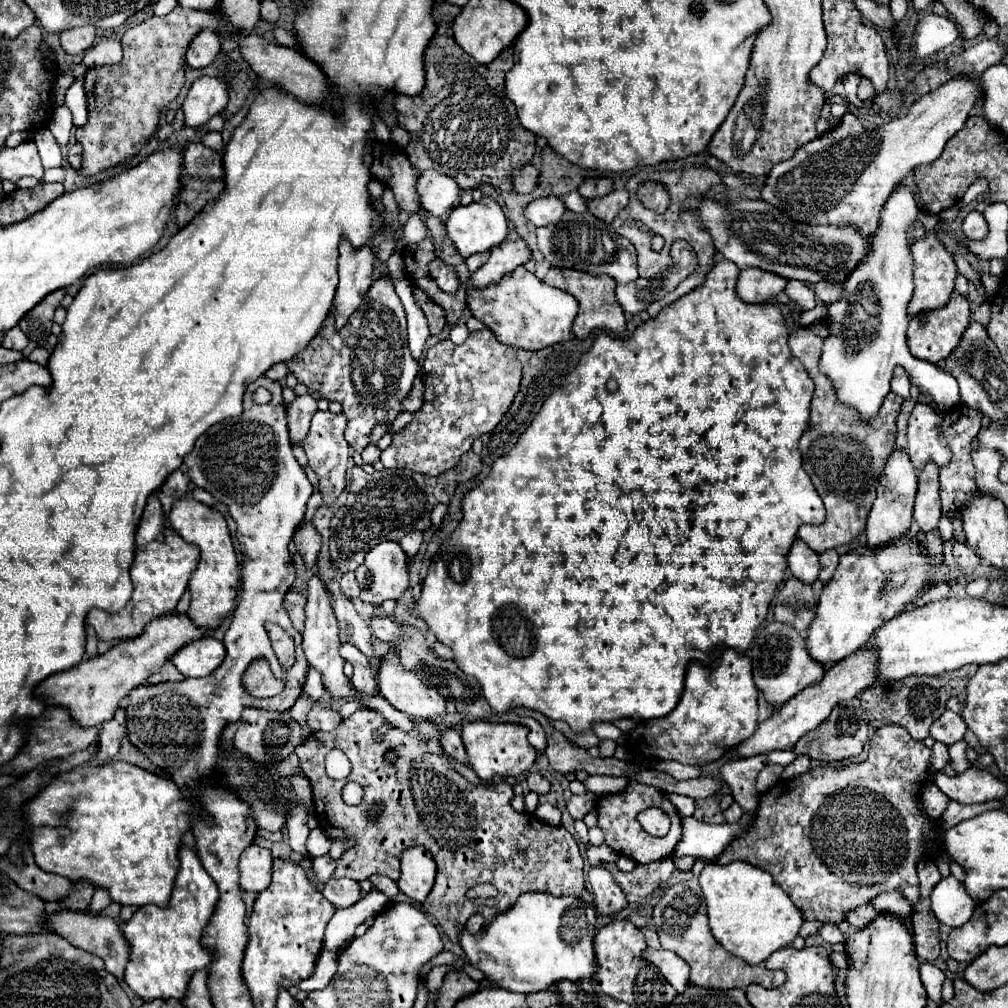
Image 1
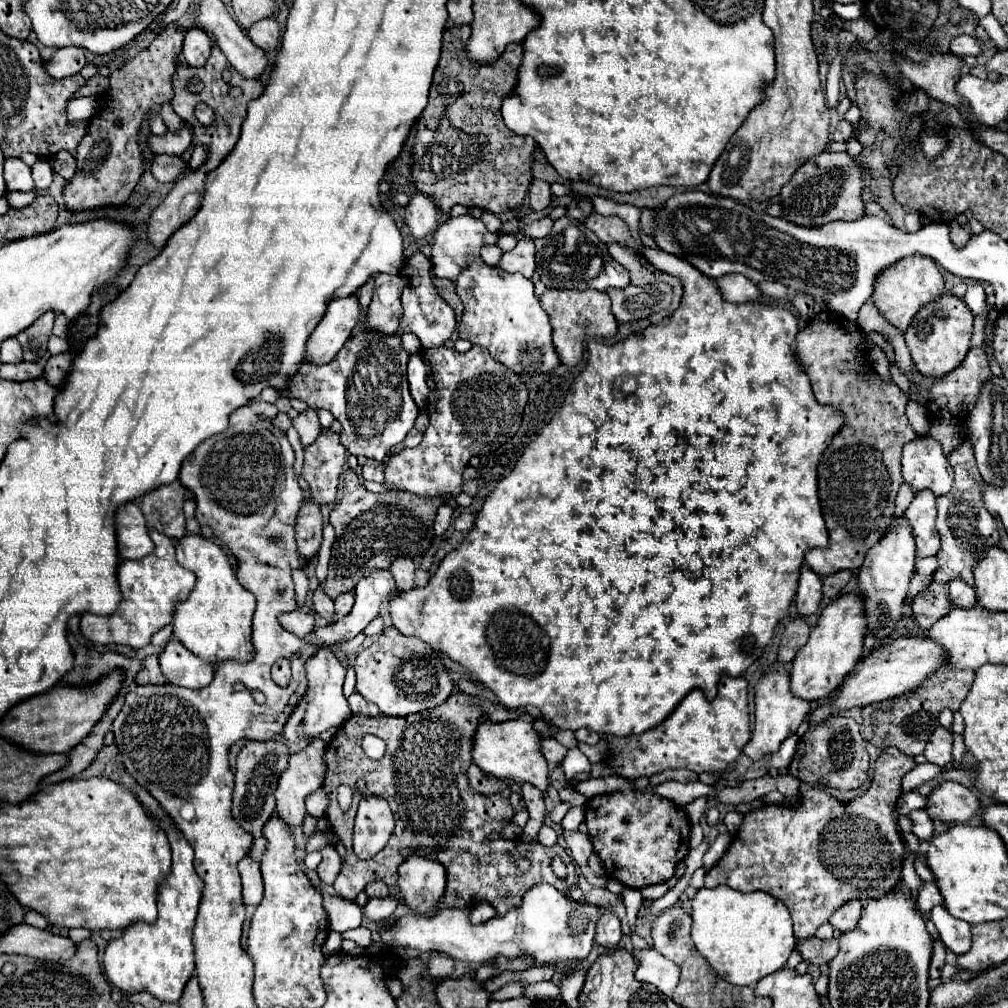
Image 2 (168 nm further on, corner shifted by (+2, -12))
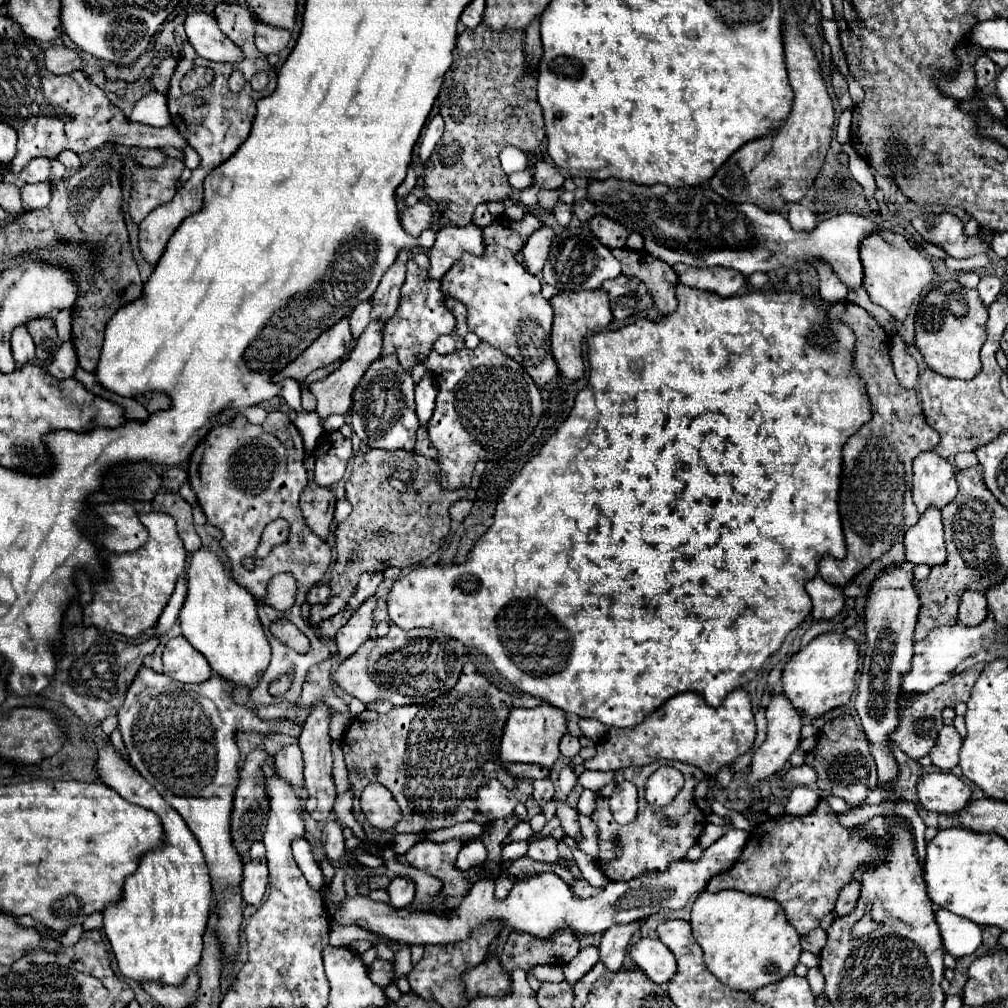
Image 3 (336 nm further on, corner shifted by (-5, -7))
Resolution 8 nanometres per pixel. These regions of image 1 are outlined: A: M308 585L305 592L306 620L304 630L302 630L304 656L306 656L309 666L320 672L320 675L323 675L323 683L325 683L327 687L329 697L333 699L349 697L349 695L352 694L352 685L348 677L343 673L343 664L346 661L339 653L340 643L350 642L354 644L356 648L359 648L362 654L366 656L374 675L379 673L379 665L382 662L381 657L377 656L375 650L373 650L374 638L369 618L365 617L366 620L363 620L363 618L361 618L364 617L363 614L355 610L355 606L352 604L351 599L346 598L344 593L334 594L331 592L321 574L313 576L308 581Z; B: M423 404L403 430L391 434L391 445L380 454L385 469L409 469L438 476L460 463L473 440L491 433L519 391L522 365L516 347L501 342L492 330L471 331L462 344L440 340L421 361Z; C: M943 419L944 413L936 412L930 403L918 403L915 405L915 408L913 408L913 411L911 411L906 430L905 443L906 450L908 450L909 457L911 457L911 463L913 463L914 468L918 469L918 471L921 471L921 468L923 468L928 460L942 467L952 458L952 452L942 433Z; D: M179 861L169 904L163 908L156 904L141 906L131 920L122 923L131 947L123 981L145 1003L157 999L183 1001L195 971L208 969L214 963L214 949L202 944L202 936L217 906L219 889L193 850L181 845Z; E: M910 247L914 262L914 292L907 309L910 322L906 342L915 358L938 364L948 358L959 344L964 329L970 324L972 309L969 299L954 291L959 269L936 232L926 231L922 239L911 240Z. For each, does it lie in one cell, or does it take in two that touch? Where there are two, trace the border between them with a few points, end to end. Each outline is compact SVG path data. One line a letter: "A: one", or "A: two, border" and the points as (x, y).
A: two, border (333, 593), (331, 605), (334, 616), (338, 621), (338, 635), (341, 641)
B: one
C: one
D: one
E: two, border (953, 290), (949, 299), (941, 307), (920, 311), (910, 317)

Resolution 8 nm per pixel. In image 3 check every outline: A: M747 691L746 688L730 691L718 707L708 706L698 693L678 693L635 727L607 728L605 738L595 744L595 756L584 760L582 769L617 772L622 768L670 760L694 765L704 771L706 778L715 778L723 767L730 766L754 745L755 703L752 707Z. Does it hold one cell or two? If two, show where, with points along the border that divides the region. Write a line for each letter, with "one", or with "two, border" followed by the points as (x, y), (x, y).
A: one

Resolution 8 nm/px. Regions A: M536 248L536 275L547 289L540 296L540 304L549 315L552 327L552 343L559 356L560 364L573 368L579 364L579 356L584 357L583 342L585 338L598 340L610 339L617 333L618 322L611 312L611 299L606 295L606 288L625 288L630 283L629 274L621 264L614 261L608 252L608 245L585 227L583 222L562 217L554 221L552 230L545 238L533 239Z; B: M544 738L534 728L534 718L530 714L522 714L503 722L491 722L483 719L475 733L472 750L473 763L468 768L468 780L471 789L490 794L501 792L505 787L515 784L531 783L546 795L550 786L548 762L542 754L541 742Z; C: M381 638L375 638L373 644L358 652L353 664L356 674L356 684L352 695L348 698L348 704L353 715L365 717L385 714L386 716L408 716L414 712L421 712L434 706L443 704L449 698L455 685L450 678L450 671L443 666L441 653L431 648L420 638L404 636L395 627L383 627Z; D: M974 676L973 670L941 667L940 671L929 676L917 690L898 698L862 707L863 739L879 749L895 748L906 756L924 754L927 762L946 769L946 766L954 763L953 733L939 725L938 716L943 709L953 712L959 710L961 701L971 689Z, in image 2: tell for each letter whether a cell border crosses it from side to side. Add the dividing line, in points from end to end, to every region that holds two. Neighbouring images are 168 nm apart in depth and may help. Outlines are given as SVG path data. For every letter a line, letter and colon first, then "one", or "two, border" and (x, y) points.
A: two, border (547, 289), (581, 290), (591, 288), (604, 291)
B: two, border (473, 763), (488, 775), (506, 778), (511, 783)
C: two, border (354, 692), (357, 692), (369, 702), (374, 703), (382, 713)
D: two, border (939, 725), (929, 736), (926, 746), (922, 751), (923, 753)

